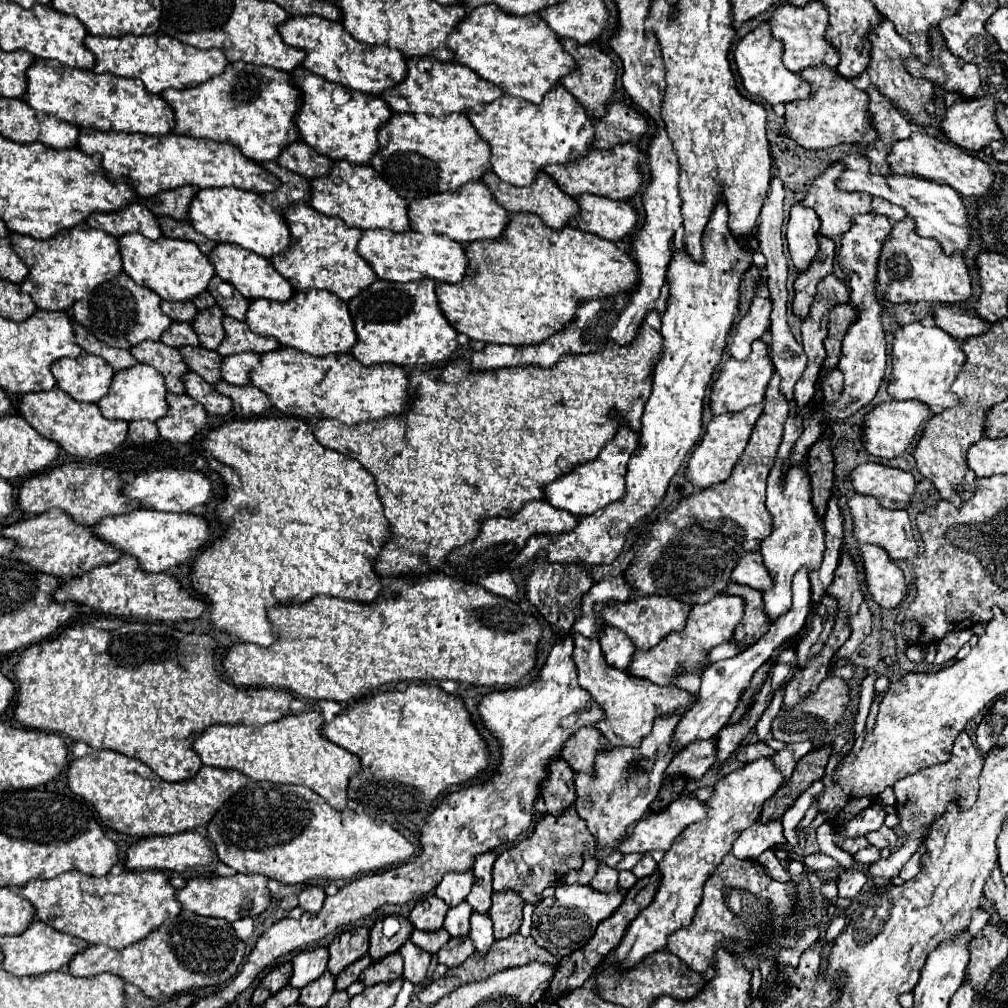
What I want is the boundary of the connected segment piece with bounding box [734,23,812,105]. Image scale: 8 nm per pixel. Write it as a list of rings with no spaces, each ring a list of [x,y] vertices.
[[[760,23],[754,31],[750,31],[738,43],[738,47],[734,51],[734,59],[736,59],[736,65],[738,65],[738,73],[742,77],[744,89],[752,95],[764,97],[770,105],[804,99],[812,93],[810,85],[798,73],[792,73],[786,67],[782,67],[782,49],[784,49],[784,45],[780,45],[780,41],[776,41],[776,37],[772,37],[770,25]]]

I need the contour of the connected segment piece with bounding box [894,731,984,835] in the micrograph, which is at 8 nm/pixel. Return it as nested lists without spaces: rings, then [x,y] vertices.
[[[962,731],[954,741],[954,753],[948,763],[934,765],[934,767],[928,767],[924,771],[918,771],[914,775],[900,779],[894,785],[900,829],[904,833],[924,831],[924,835],[928,835],[932,823],[946,813],[948,805],[956,803],[956,805],[960,805],[960,809],[968,809],[976,801],[978,775],[980,775],[982,763],[984,763],[984,757],[980,755],[980,751],[976,751],[968,733]]]

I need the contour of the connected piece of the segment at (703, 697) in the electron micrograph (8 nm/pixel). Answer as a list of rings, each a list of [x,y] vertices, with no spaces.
[[[800,569],[800,573],[794,575],[792,581],[792,607],[788,613],[782,613],[772,625],[770,631],[754,645],[748,647],[744,653],[738,653],[736,657],[724,659],[724,661],[716,661],[712,665],[708,665],[702,673],[702,687],[698,693],[698,701],[694,707],[688,709],[688,713],[680,719],[678,727],[674,729],[674,737],[672,737],[672,753],[680,753],[684,747],[688,747],[692,741],[706,741],[706,739],[714,739],[718,735],[718,731],[726,725],[726,721],[730,719],[730,715],[736,709],[736,703],[742,695],[742,691],[750,685],[750,679],[754,675],[754,671],[766,663],[772,653],[786,641],[792,639],[792,635],[796,635],[800,629],[804,629],[806,617],[812,611],[812,589],[810,589],[810,571],[808,569]]]

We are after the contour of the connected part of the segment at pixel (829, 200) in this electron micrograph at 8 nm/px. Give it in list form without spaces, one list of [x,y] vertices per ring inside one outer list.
[[[834,163],[832,167],[828,167],[814,183],[812,187],[808,189],[806,197],[804,197],[804,205],[806,207],[812,207],[820,221],[822,221],[822,227],[820,227],[820,233],[824,233],[826,237],[834,239],[842,233],[846,233],[850,227],[852,227],[852,221],[854,221],[854,215],[860,215],[860,213],[870,213],[872,207],[872,195],[868,193],[848,193],[848,191],[842,191],[842,189],[836,189],[836,181],[840,177],[840,173],[844,173],[844,165],[840,163]]]

